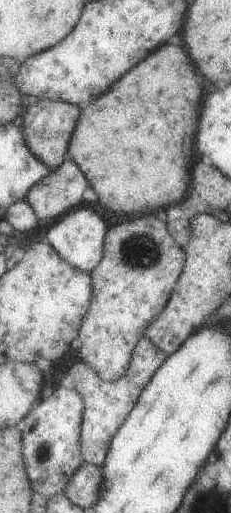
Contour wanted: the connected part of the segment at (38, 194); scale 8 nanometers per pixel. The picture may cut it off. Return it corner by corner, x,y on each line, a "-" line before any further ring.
66,160
55,171
31,186
26,200
40,220
58,218
82,202
86,188
88,182
80,167
76,162

